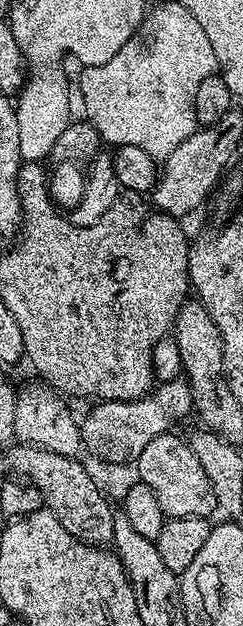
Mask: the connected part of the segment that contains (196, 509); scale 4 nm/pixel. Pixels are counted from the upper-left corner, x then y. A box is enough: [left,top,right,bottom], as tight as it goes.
[135,431,218,518]

